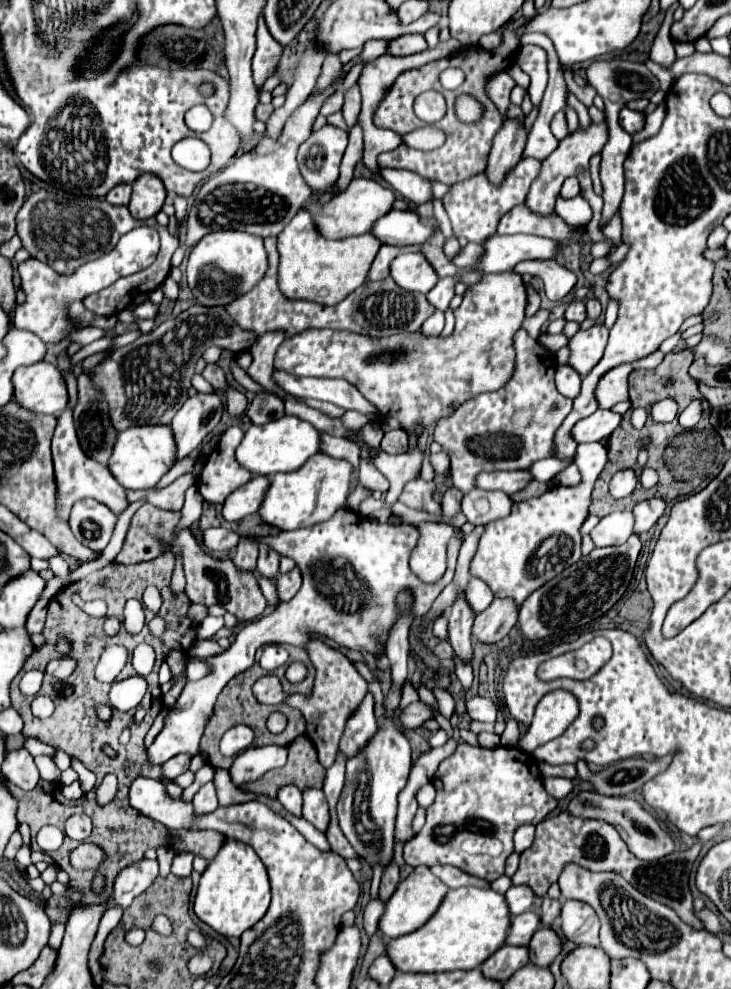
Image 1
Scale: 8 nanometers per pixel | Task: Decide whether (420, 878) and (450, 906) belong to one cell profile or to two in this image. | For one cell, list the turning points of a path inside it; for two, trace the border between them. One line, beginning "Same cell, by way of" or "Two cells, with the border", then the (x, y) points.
Two cells, with the border (386, 941), (408, 936), (409, 933), (420, 929), (433, 916), (433, 913), (437, 911), (437, 907), (443, 901), (443, 897), (450, 890)

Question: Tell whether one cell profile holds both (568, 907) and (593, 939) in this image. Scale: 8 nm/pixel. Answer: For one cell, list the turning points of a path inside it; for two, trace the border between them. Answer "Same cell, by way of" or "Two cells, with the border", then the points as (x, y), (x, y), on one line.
Same cell, by way of (576, 938)

